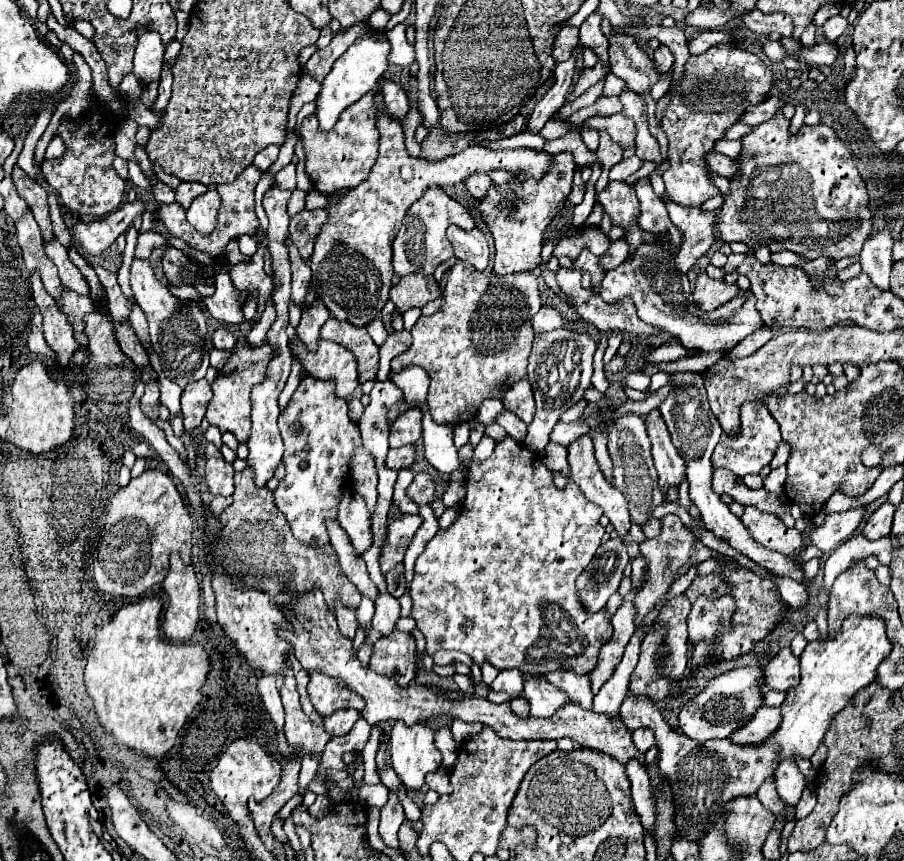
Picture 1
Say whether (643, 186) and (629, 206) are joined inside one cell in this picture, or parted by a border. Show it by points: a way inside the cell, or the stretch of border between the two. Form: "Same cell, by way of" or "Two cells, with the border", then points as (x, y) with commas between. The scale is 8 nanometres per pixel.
Two cells, with the border (634, 187), (634, 192), (637, 194), (640, 205), (640, 217), (637, 219), (637, 225), (645, 231), (656, 234), (657, 237)

